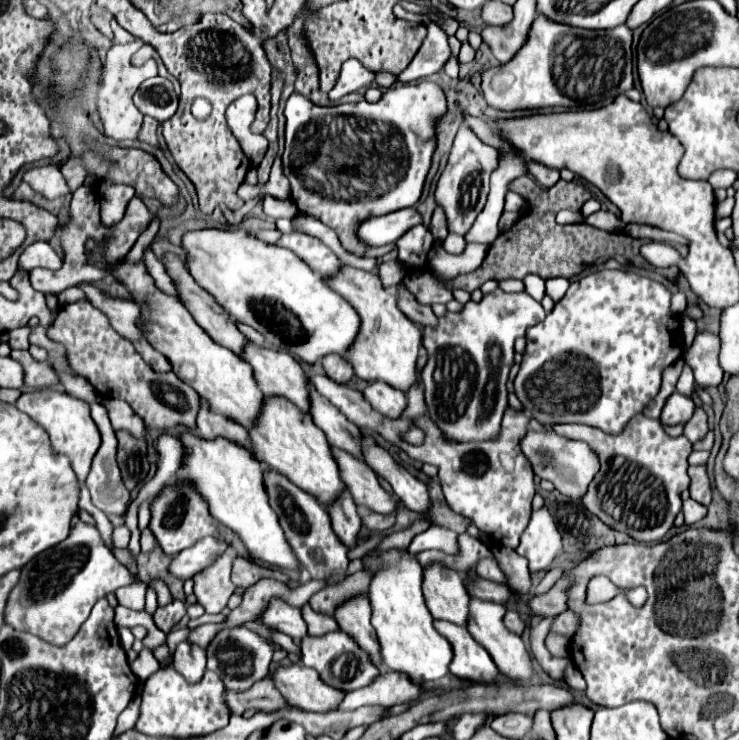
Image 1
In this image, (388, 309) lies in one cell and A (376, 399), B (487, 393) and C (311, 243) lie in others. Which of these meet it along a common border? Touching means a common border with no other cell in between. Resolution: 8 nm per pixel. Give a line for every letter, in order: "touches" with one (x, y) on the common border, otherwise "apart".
A: touches (388, 384)
B: touches (422, 339)
C: touches (336, 273)

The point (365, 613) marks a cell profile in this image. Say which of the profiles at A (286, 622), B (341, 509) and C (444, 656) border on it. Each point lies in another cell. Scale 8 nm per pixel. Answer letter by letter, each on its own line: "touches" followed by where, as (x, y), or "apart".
A: apart
B: apart
C: touches (375, 631)

